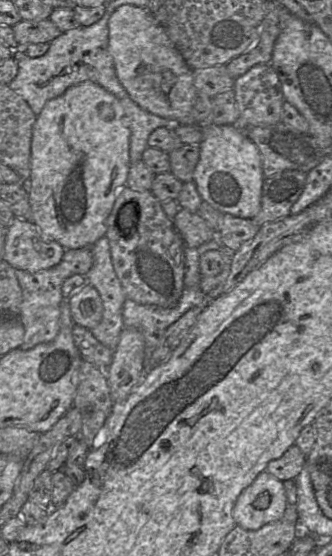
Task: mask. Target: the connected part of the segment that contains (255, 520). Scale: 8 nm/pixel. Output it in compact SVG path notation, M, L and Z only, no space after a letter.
M266 470L238 496L232 516L236 525L257 530L281 519L287 507L283 482Z

